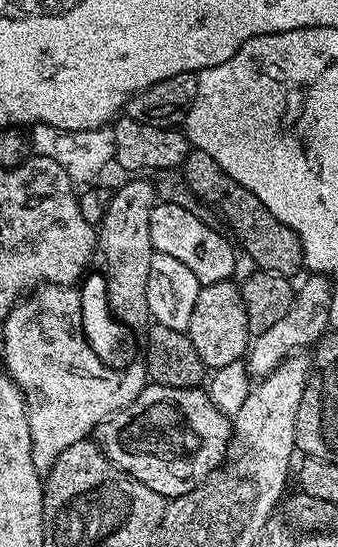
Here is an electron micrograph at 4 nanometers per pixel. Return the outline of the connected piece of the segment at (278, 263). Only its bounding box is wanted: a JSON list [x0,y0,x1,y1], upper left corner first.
[180,148,303,278]

